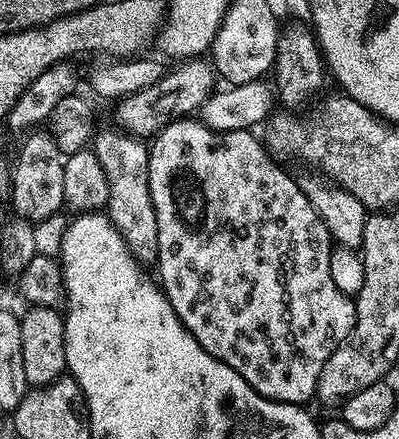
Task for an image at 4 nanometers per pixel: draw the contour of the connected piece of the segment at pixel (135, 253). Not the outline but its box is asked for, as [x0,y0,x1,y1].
[93,129,159,264]

